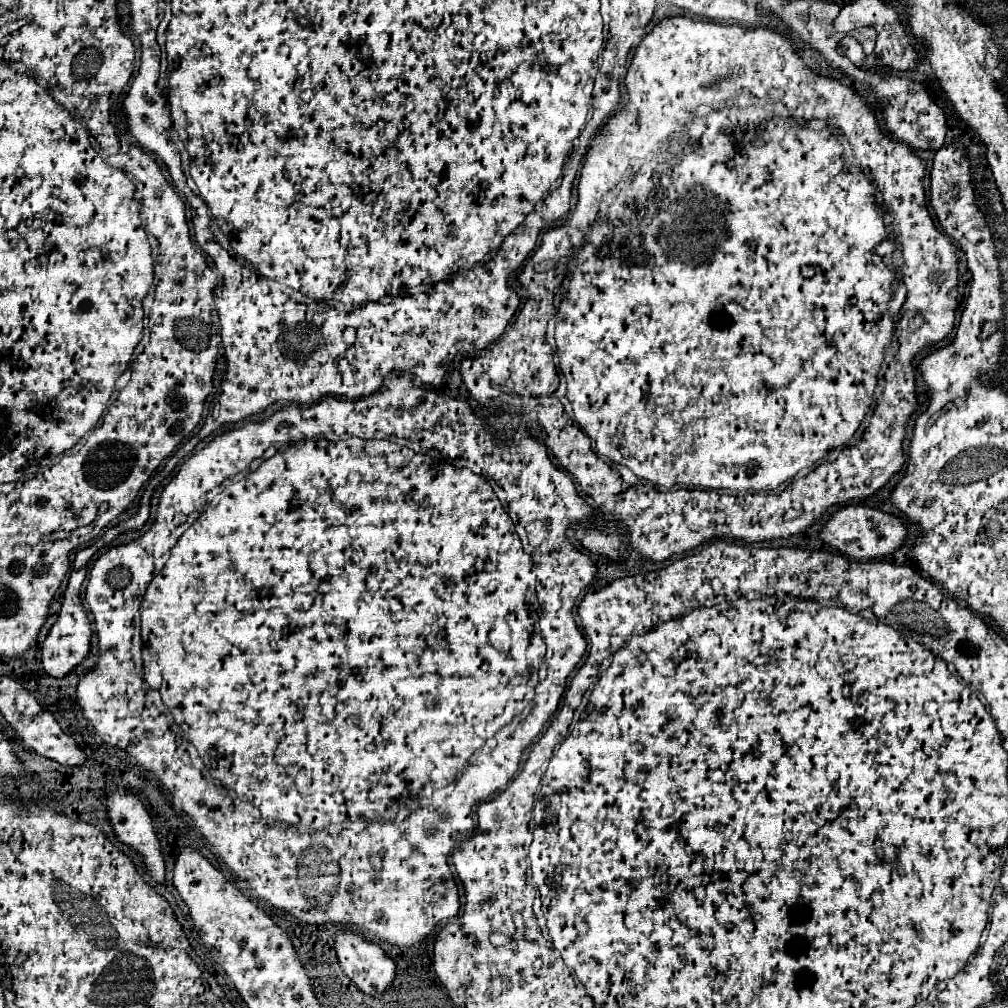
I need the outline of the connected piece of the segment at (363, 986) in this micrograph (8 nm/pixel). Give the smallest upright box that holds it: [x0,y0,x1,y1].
[334,933,396,997]

